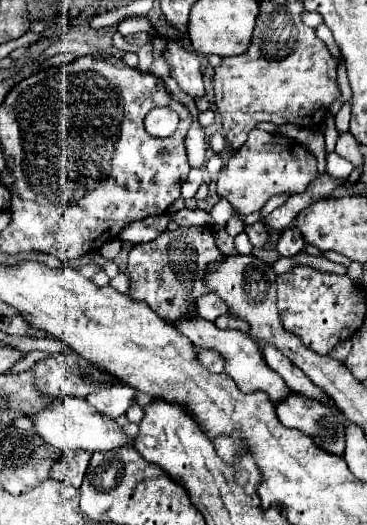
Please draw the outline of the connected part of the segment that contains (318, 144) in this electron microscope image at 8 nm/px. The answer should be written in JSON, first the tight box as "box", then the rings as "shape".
{"box":[280,124,326,172],"shape":[[[284,124],[280,128],[280,132],[298,140],[300,144],[306,144],[306,148],[310,148],[310,152],[314,152],[314,156],[318,160],[318,172],[324,170],[326,150],[324,150],[324,136],[318,128],[300,128],[300,126],[292,126],[292,124]]]}

